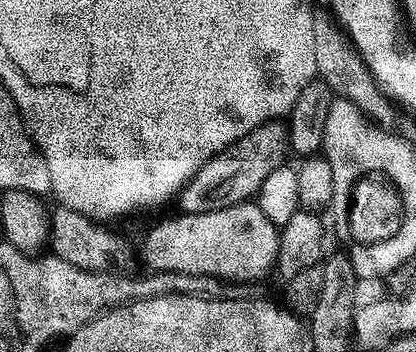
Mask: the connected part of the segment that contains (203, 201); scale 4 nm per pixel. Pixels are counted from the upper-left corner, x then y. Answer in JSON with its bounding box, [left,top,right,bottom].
[178,119,291,215]

